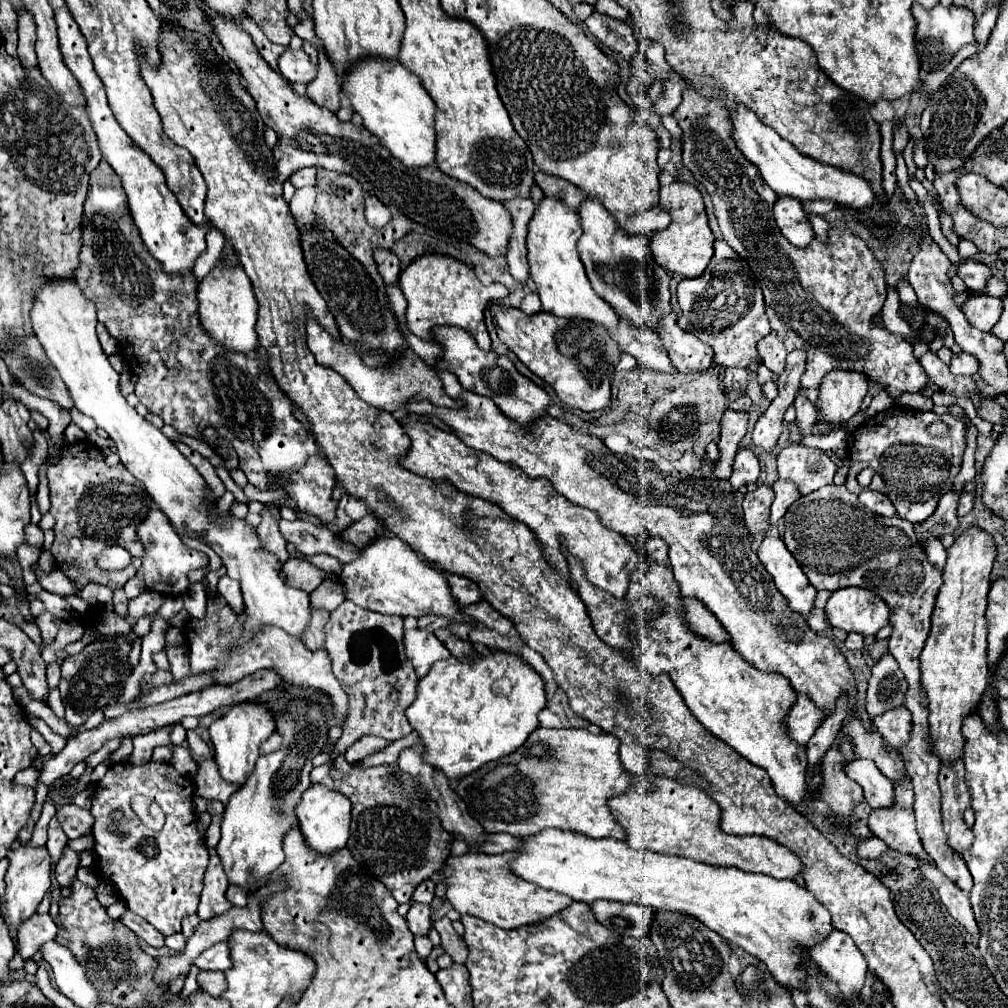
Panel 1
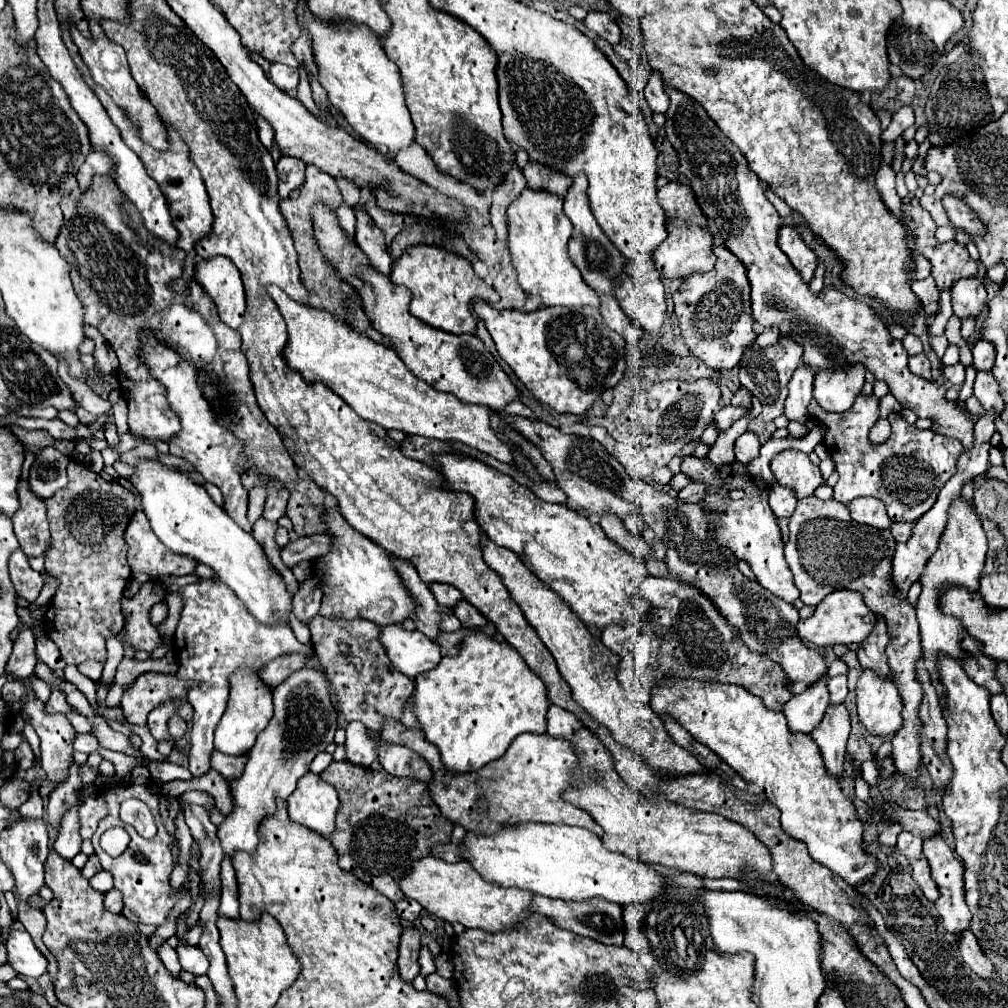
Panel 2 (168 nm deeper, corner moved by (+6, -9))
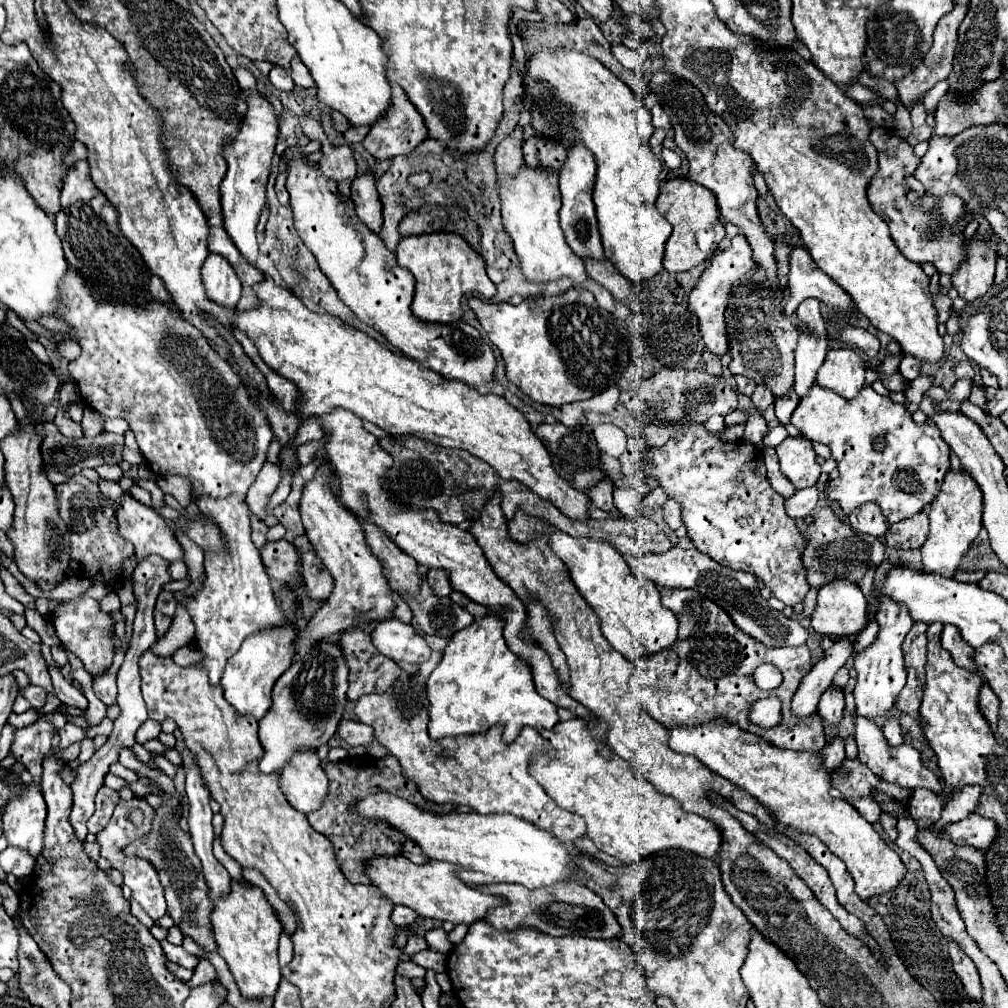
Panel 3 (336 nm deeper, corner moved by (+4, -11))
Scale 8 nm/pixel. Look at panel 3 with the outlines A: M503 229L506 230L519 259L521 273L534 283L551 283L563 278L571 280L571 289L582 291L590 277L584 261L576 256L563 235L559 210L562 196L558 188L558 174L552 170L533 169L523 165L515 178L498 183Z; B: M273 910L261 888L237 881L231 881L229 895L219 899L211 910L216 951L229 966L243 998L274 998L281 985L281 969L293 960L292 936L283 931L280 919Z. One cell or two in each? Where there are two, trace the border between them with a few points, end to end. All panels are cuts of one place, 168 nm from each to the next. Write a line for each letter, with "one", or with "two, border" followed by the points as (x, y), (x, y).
A: one
B: two, border (282, 930), (276, 946), (278, 965), (281, 968)

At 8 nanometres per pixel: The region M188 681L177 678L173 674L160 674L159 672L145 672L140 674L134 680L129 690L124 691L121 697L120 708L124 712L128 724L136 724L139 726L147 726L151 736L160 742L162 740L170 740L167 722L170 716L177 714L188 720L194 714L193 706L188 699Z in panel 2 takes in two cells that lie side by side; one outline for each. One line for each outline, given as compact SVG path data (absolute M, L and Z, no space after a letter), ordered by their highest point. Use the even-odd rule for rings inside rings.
M145 672L134 680L121 697L120 708L128 724L145 726L150 712L170 701L176 703L176 714L188 720L194 714L188 699L188 681L173 674Z
M170 701L148 714L146 726L157 742L172 739L172 736L169 735L167 722L170 716L176 713L176 705L176 703Z

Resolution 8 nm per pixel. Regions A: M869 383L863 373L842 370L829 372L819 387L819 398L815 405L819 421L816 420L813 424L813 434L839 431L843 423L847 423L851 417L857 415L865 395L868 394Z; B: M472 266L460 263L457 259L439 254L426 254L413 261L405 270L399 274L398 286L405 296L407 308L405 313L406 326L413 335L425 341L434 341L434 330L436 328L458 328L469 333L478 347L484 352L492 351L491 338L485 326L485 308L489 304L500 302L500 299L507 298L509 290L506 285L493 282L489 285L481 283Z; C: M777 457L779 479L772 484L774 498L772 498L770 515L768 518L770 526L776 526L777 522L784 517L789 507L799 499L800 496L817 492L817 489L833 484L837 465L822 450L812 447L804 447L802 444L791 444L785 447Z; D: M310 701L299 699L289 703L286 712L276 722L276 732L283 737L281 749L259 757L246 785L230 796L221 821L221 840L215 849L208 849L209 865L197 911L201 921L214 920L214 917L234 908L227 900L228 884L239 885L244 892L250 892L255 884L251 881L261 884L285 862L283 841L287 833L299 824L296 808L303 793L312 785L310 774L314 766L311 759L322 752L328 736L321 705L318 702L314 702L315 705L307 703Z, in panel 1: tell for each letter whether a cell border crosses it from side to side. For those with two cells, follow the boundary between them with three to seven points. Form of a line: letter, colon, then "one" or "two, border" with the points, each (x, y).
A: one
B: one
C: two, border (779, 479), (789, 480), (800, 495)
D: two, border (216, 848), (216, 855), (228, 883)

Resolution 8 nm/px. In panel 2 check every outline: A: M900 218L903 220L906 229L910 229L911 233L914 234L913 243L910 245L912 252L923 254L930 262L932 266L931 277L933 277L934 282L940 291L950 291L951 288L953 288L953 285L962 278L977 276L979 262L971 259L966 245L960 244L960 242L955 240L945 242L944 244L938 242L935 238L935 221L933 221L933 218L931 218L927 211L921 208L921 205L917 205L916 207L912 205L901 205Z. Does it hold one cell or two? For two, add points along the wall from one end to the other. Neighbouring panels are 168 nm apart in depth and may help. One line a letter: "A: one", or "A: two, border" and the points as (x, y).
A: one

